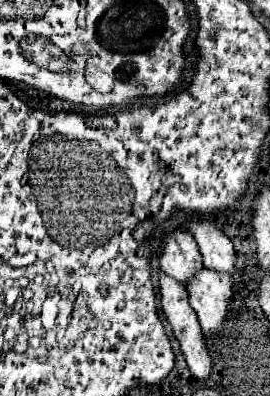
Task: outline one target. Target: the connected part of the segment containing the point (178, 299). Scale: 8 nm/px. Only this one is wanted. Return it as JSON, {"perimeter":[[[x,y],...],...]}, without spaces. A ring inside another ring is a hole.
{"perimeter":[[[159,272],[159,304],[161,304],[161,310],[163,310],[163,316],[167,318],[167,322],[171,324],[173,328],[173,334],[175,338],[179,340],[179,346],[181,346],[181,352],[185,356],[185,362],[191,370],[191,376],[197,378],[197,380],[203,380],[211,374],[213,370],[213,360],[205,348],[205,340],[201,336],[201,326],[199,326],[199,320],[193,312],[193,308],[189,306],[189,298],[187,298],[187,292],[185,292],[185,286],[179,284],[175,278],[167,276],[165,272]]]}

